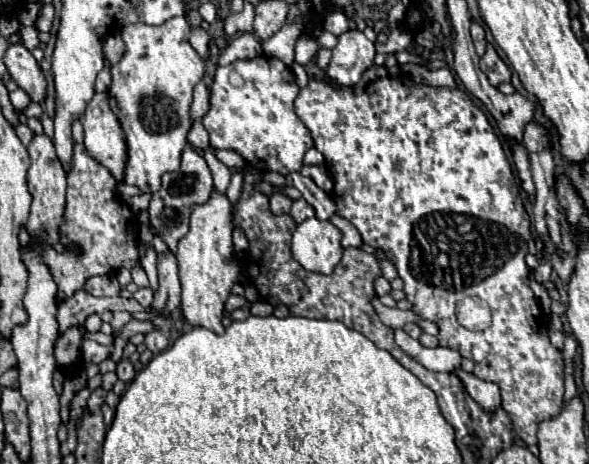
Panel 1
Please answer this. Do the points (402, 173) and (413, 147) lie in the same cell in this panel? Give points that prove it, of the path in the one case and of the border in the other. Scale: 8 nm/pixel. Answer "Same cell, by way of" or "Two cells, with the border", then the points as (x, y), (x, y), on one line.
Same cell, by way of (405, 166)

